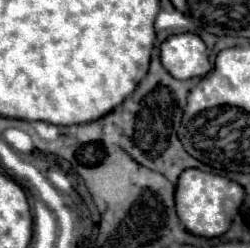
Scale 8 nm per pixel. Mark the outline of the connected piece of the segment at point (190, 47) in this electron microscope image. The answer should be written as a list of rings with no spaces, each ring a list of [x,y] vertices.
[[[179,33],[161,43],[161,63],[175,79],[203,77],[211,71],[207,45],[199,35]]]

